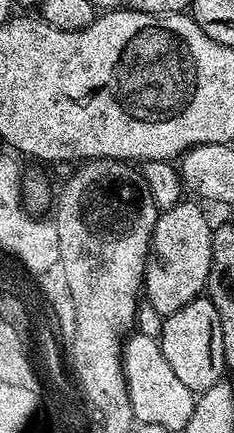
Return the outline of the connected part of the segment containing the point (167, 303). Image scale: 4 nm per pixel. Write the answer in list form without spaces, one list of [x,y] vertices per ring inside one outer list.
[[[180,200],[173,208],[160,213],[143,269],[141,290],[146,305],[164,316],[177,312],[204,293],[211,267],[213,222],[207,219],[206,212],[202,210],[204,207],[198,201],[187,201]]]

